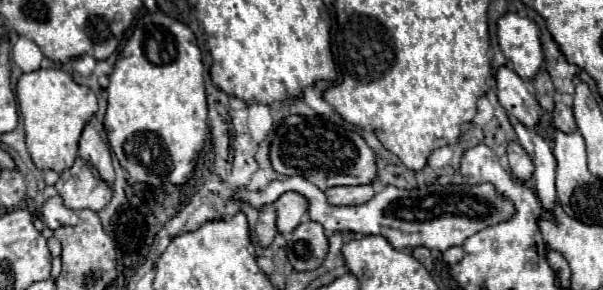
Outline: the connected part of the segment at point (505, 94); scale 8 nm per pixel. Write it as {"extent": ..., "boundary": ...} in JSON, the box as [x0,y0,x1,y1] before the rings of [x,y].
{"extent":[496,67,540,129],"boundary":[[[500,67],[496,81],[498,101],[506,109],[506,113],[518,119],[524,127],[534,129],[540,123],[540,105],[536,97],[530,95],[528,85],[510,67]]]}

